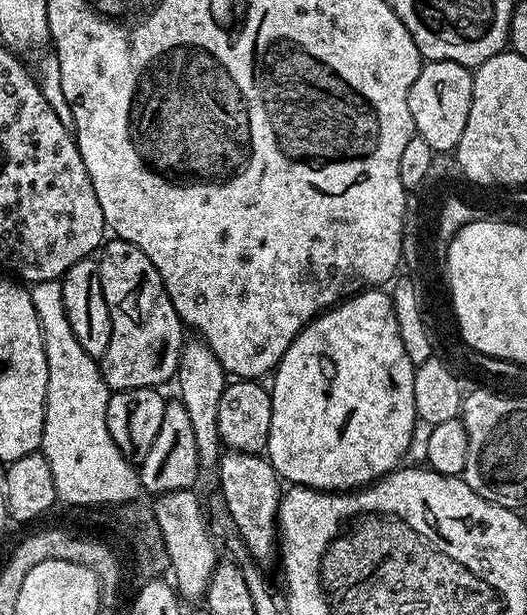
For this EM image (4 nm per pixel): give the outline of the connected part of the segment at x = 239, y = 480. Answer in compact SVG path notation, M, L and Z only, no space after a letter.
M228 449L219 462L218 493L225 500L225 508L239 529L249 553L259 564L266 564L277 554L279 538L279 500L281 479L266 457L259 454L246 454L243 450Z

